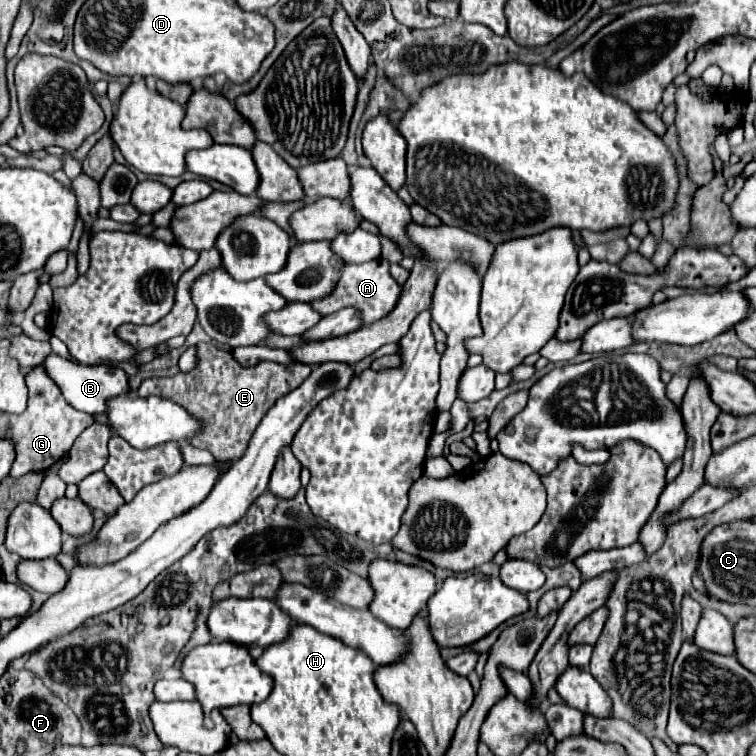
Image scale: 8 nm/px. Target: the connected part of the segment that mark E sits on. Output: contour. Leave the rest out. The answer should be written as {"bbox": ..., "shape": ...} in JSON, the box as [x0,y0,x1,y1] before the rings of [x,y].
{"bbox":[139,342,309,462],"shape":[[[199,342],[197,364],[193,370],[165,378],[147,378],[139,386],[139,396],[155,394],[181,404],[183,408],[193,412],[193,416],[205,420],[205,432],[201,432],[197,440],[189,440],[189,444],[209,450],[219,462],[239,460],[245,454],[255,428],[273,408],[273,404],[297,386],[301,386],[309,374],[309,364],[283,366],[277,362],[263,360],[255,366],[241,366],[233,358],[231,350],[221,350],[213,344]]]}

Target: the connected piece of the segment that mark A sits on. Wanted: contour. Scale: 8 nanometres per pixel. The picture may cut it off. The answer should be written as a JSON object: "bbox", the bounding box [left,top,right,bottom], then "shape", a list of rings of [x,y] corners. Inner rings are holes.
{"bbox":[311,258,401,326],"shape":[[[377,258],[377,260],[365,262],[365,264],[343,264],[339,282],[335,284],[333,292],[325,298],[313,300],[311,308],[315,312],[319,312],[321,316],[327,316],[327,314],[333,314],[341,308],[355,306],[361,316],[361,326],[367,326],[367,324],[373,324],[373,322],[385,318],[387,314],[391,314],[393,308],[397,306],[399,298],[401,298],[401,284],[397,284],[395,278],[391,276],[389,260]]]}

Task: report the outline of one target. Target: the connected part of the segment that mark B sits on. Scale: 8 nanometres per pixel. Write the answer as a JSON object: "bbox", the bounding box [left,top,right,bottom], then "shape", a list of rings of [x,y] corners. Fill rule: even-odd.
{"bbox":[43,354,129,416],"shape":[[[55,354],[47,356],[47,360],[43,362],[49,376],[59,384],[65,400],[81,412],[87,412],[91,416],[99,416],[107,412],[107,402],[111,398],[117,398],[121,394],[129,392],[129,380],[125,370],[121,368],[107,368],[107,366],[83,366],[83,364],[73,364],[65,358],[59,358]]]}

